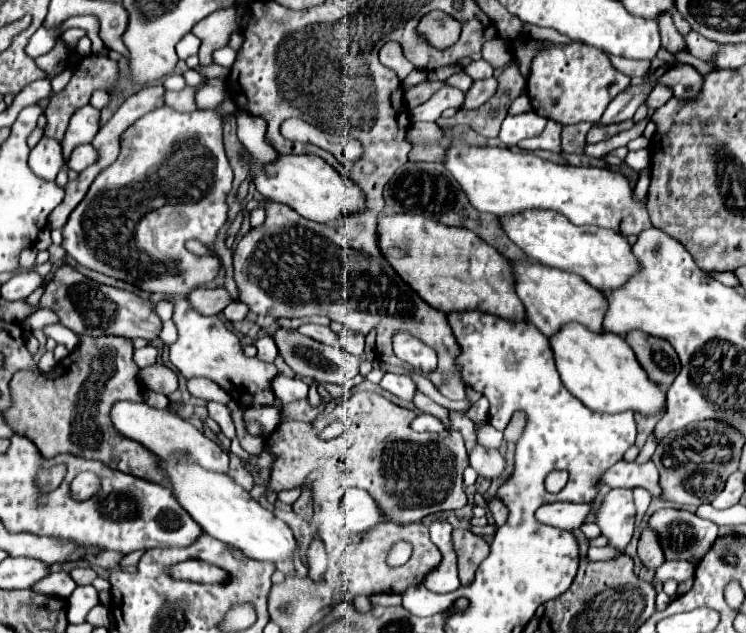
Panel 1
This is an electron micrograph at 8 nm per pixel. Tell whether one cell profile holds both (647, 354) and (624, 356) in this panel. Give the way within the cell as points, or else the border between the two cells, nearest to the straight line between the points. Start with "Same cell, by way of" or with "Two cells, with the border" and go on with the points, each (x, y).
Two cells, with the border (625, 337), (628, 345), (636, 354), (637, 362), (640, 362), (640, 365), (646, 370), (652, 381), (666, 389)

